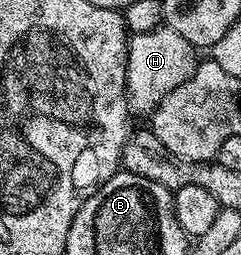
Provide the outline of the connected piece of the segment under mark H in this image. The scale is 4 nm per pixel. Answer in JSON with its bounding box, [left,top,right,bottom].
[126,27,196,114]

